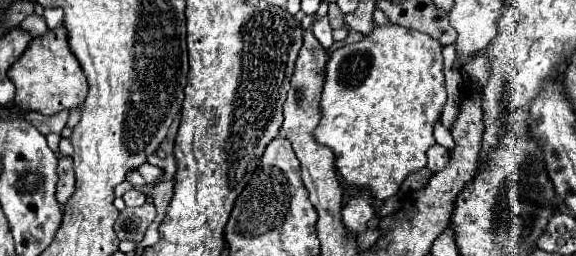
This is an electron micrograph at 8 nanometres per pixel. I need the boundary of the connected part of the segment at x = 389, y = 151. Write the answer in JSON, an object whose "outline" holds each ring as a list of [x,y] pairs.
{"outline":[[[397,23],[381,25],[361,41],[333,51],[327,63],[327,79],[321,97],[321,121],[315,127],[315,139],[335,153],[335,167],[351,185],[367,185],[377,199],[395,195],[403,179],[427,165],[427,149],[435,145],[433,125],[447,101],[443,77],[443,45],[427,33],[401,27]]]}

